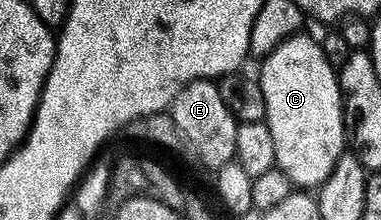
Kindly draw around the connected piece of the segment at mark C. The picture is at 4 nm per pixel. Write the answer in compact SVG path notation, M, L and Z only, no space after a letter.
M295 32L277 48L261 59L262 74L257 75L266 101L266 126L272 132L276 148L274 161L298 188L317 188L332 172L336 160L348 146L346 119L342 113L342 89L338 86L335 67L327 58L319 39L309 38L306 32Z

